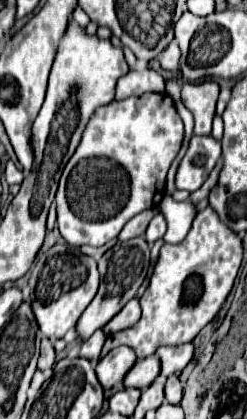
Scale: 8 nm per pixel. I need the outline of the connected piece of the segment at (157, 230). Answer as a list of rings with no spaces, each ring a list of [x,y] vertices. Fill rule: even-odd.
[[[156,214],[156,216],[152,218],[148,230],[146,230],[146,240],[148,240],[148,244],[154,244],[158,238],[164,236],[164,232],[166,232],[166,218],[164,218],[162,214]]]

